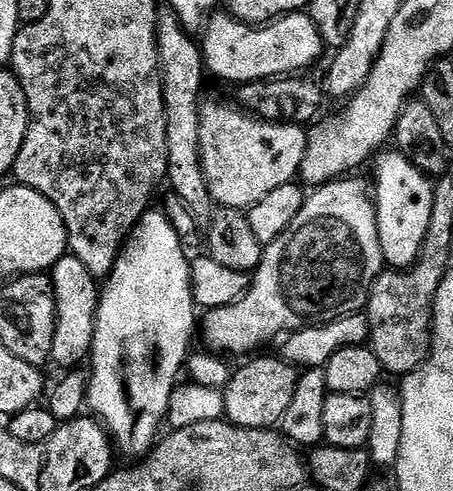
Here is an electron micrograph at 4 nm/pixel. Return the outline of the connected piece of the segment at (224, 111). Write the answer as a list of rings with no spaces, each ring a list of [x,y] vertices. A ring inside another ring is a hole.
[[[208,101],[201,105],[200,159],[213,203],[247,212],[274,188],[282,188],[299,175],[309,131],[290,122],[266,122],[232,106]]]

